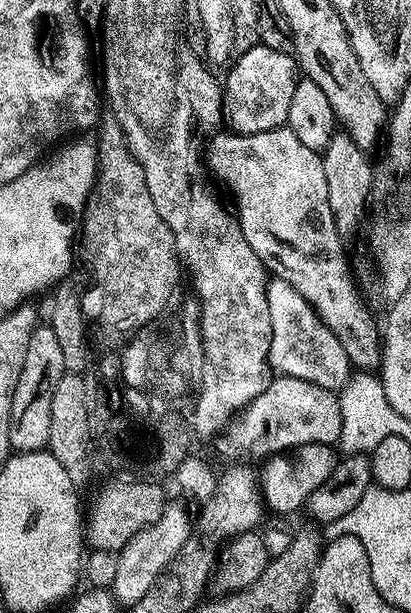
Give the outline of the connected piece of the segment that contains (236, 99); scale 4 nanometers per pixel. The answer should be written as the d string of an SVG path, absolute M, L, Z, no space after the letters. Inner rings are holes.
M258 42L252 44L252 48L245 49L232 66L223 88L222 115L231 123L230 131L240 136L284 127L289 118L295 84L301 79L301 69L292 53L269 50L269 46Z

